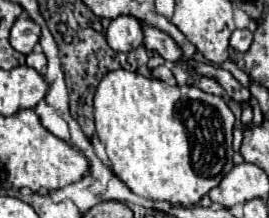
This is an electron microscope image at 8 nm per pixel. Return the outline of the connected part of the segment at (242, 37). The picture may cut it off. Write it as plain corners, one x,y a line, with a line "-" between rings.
235,29
231,35
231,47
235,51
241,51
241,53
245,53
249,49
251,41
253,41
253,33
249,29
241,29
241,31

